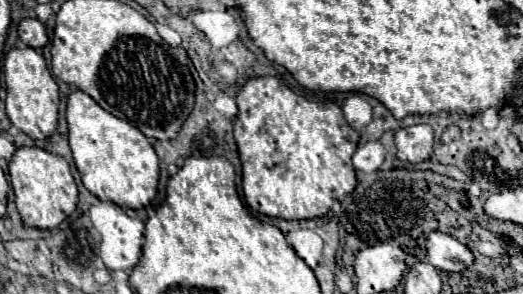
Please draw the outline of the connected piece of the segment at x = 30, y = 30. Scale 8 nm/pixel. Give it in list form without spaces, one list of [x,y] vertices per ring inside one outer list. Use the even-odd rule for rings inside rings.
[[[22,19],[18,23],[18,37],[28,47],[44,47],[48,43],[46,27],[38,19]]]

